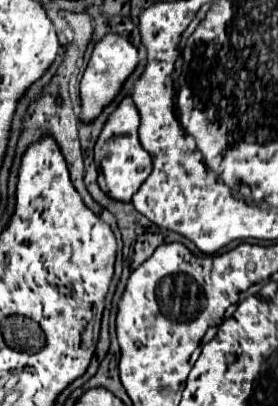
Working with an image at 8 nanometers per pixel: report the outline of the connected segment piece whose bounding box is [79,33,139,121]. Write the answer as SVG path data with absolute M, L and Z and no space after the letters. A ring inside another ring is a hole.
M111 33L111 35L105 35L101 41L97 41L91 61L81 79L81 115L79 115L79 119L93 121L101 113L101 109L105 105L109 105L113 101L113 97L119 93L123 81L133 73L137 61L139 61L137 49L125 37Z

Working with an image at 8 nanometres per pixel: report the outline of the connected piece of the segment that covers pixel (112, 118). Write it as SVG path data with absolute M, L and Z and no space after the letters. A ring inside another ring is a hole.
M123 97L115 111L107 117L103 131L95 143L95 165L99 171L97 183L103 193L117 201L131 201L133 193L151 173L151 157L137 139L137 127L139 127L137 107L131 97Z

